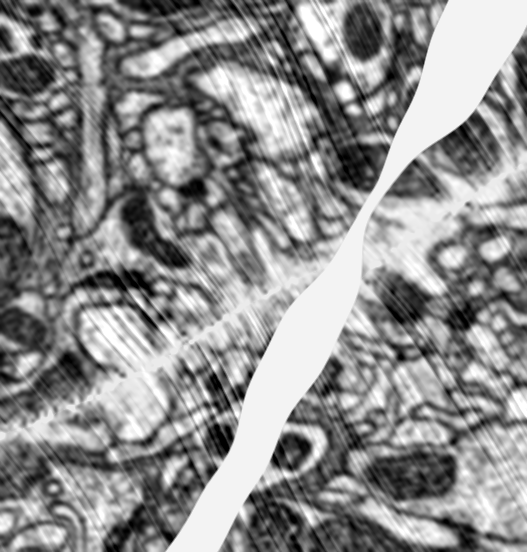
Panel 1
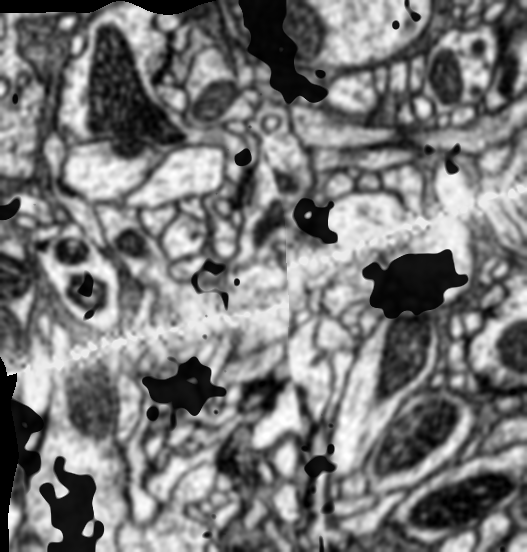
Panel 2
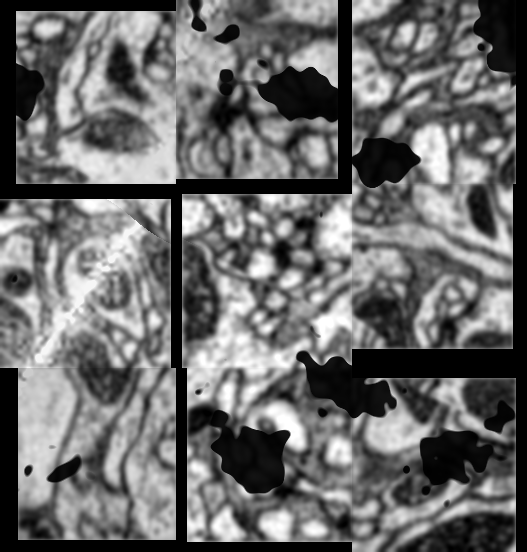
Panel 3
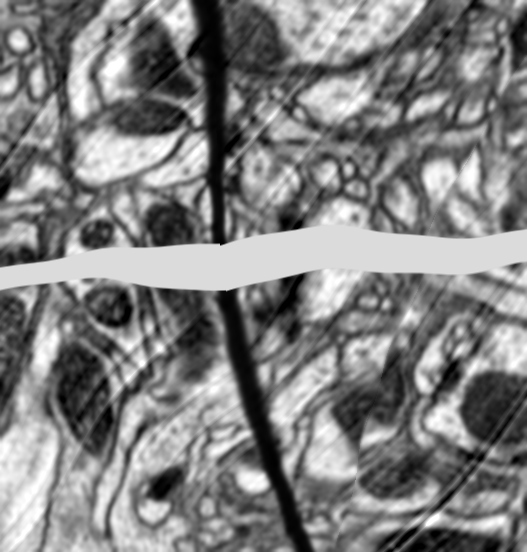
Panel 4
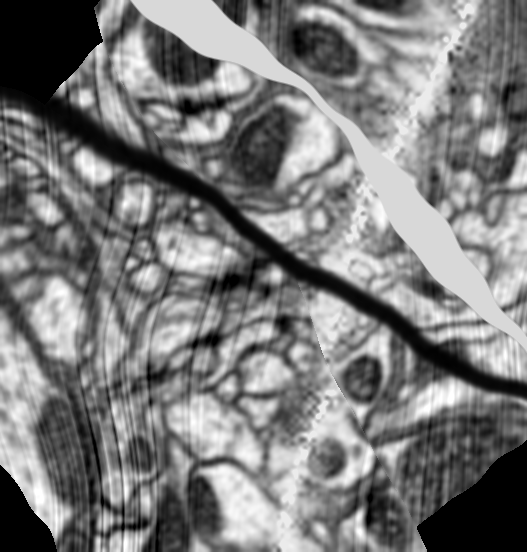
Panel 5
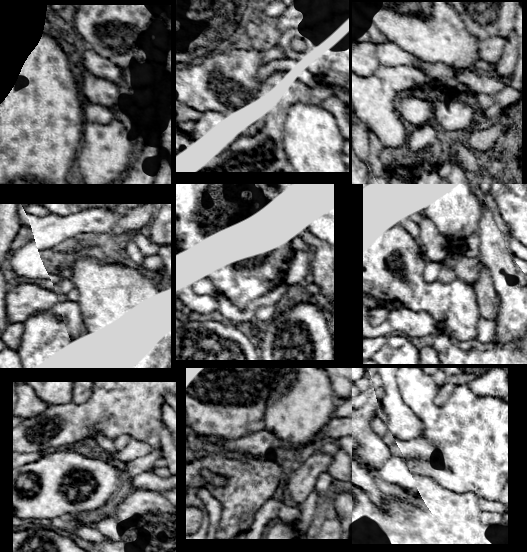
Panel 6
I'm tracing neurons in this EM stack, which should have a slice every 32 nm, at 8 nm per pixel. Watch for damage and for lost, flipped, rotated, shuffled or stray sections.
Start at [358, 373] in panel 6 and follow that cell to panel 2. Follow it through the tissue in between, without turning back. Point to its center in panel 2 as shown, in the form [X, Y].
[235, 394]

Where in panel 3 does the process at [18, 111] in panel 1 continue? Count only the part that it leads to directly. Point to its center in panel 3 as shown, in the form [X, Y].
[429, 30]

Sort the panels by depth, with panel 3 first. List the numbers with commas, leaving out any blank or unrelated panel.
3, 4, 5, 6, 2, 1

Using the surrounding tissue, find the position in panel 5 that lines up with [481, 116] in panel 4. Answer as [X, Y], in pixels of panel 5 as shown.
[20, 158]

